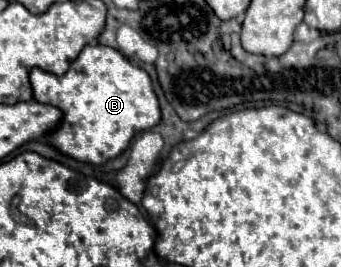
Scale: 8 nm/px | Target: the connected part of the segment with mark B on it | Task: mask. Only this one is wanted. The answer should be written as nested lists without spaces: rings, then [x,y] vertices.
[[[86,45],[60,77],[32,69],[30,83],[38,103],[56,105],[64,113],[60,127],[50,135],[54,147],[84,163],[102,165],[118,157],[136,133],[160,123],[160,103],[150,75],[106,45]]]

